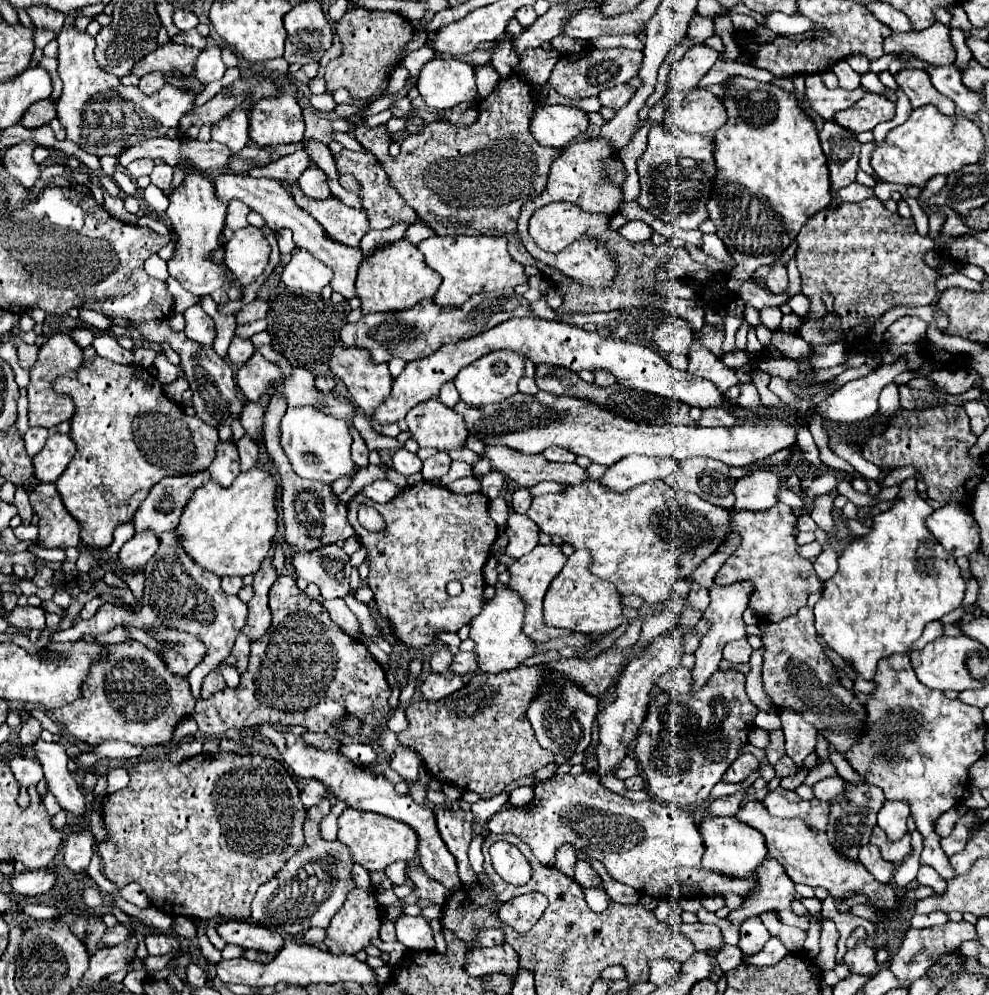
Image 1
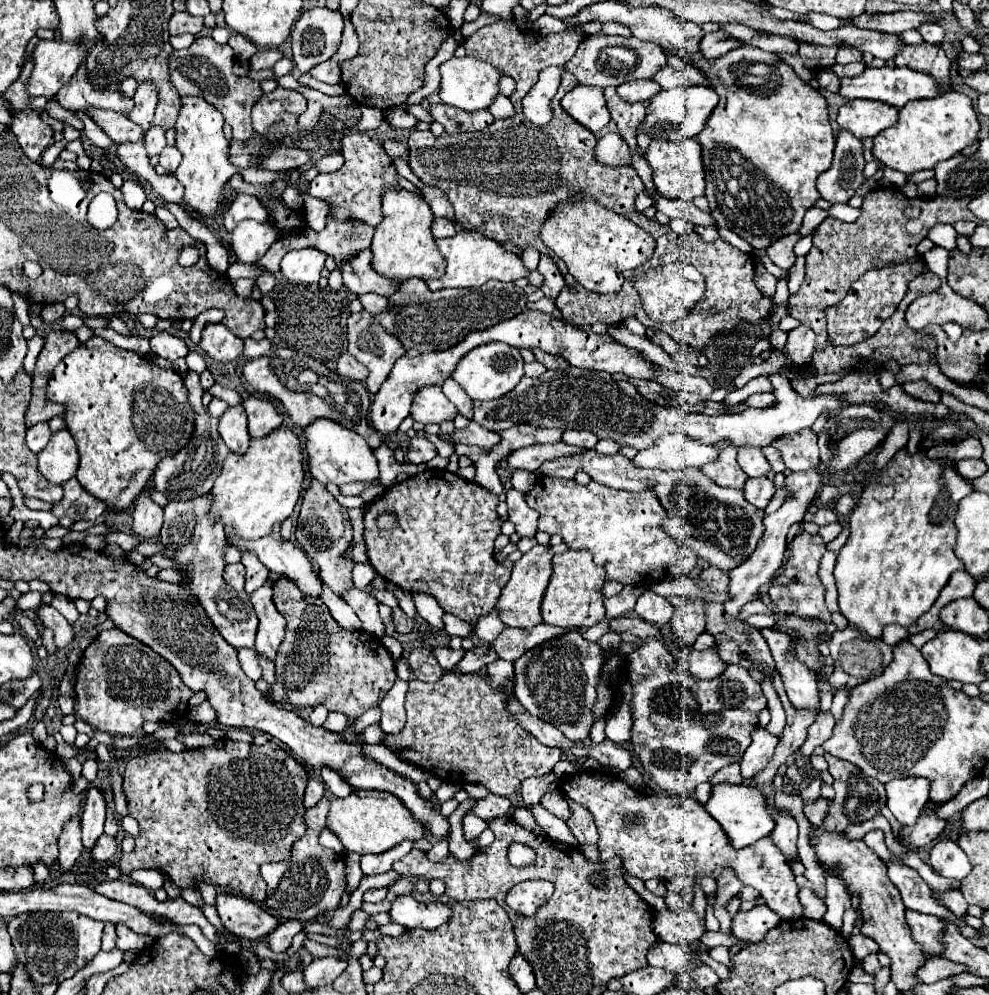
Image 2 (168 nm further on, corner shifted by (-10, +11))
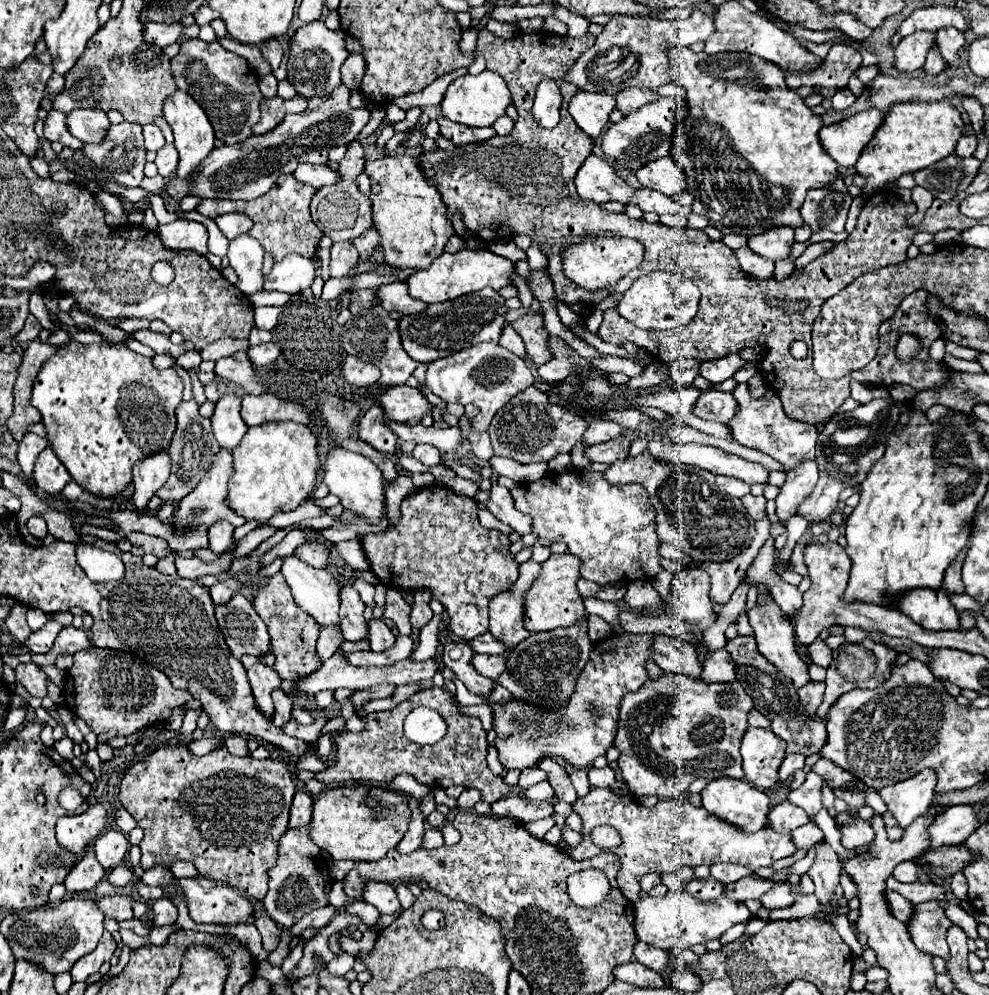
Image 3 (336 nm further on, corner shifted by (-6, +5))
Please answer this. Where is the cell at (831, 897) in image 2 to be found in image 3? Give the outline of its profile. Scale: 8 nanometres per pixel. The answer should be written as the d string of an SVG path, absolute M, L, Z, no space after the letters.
M822 839L814 845L816 859L812 867L808 869L808 877L814 881L816 891L814 895L822 901L822 905L830 905L830 899L838 899L842 907L846 907L846 899L842 895L836 895L834 891L840 891L840 861L836 851Z

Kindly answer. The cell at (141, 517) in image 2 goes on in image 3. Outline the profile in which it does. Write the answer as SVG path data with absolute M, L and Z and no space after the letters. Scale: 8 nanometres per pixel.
M166 449L158 451L150 457L144 457L134 465L132 483L136 487L136 493L134 493L132 501L140 511L146 511L148 499L166 483L170 469L172 469L172 459Z

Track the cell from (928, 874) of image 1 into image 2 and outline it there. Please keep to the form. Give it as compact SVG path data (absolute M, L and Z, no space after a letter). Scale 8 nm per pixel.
M952 887L952 889L946 889L946 891L932 891L932 897L934 897L940 905L948 907L954 915L958 915L960 919L964 919L966 909L968 909L968 903L964 901L962 891L960 891L958 887Z

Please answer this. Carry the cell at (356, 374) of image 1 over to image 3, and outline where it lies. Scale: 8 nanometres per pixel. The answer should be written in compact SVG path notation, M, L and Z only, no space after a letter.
M352 289L350 291L350 319L344 325L342 333L342 345L346 353L356 355L364 361L372 361L380 371L380 385L404 385L408 377L414 373L418 367L416 361L408 357L400 343L400 333L398 333L398 321L390 317L386 309L382 309L380 297L376 297L376 289Z

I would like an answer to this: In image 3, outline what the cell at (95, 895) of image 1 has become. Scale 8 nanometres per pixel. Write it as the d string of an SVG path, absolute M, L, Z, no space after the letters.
M112 895L112 897L102 897L98 901L100 909L104 911L106 917L114 919L114 921L124 921L124 919L132 919L132 899L126 895Z

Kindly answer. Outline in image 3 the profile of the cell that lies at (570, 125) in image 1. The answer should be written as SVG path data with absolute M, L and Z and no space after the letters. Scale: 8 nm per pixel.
M580 91L576 99L570 101L570 115L582 131L596 139L608 125L608 115L614 107L616 99L612 95Z

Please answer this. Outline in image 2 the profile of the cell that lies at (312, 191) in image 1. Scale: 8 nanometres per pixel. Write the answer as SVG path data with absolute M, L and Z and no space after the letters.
M324 155L320 159L314 161L314 167L318 169L318 173L334 173L338 171L338 167L344 163L344 157L342 155Z

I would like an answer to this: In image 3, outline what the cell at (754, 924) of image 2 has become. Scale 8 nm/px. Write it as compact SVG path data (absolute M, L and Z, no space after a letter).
M668 891L664 897L644 897L634 903L634 929L642 941L654 945L658 949L670 951L674 947L692 947L696 943L706 943L710 939L720 939L724 931L732 925L748 921L752 915L744 903L734 901L726 895L718 899L702 901L686 891Z

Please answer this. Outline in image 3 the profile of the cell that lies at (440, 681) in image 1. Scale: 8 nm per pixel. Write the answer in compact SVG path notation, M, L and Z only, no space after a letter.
M474 655L472 665L480 675L488 679L496 679L506 669L506 657L504 655Z

